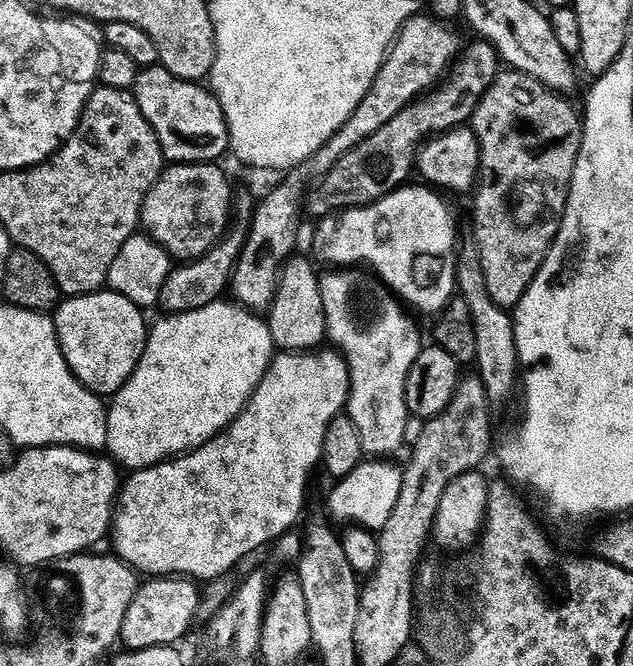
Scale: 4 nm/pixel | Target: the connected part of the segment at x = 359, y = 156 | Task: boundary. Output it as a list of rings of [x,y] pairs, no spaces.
[[[477,39],[477,44],[472,44],[461,51],[458,59],[448,69],[448,75],[432,89],[431,92],[420,97],[416,103],[406,106],[402,114],[396,114],[378,130],[378,134],[370,134],[366,142],[354,146],[350,154],[346,154],[336,165],[324,175],[324,179],[319,181],[309,191],[306,197],[306,212],[315,218],[323,218],[332,215],[333,212],[342,212],[346,208],[365,208],[367,204],[372,204],[376,200],[381,200],[384,196],[389,196],[391,192],[397,192],[400,188],[409,183],[408,180],[414,176],[416,167],[416,155],[424,147],[426,141],[440,135],[441,132],[449,132],[455,128],[465,127],[471,121],[472,115],[478,110],[478,104],[482,102],[484,95],[502,71],[502,61],[496,47],[489,44],[487,40]]]

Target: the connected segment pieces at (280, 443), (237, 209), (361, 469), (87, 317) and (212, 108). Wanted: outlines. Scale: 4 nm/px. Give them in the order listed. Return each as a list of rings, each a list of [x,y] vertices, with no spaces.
[[[313,350],[310,352],[285,352],[277,355],[271,366],[266,370],[258,390],[250,398],[250,402],[244,407],[240,417],[220,435],[212,440],[207,440],[200,448],[194,448],[191,452],[177,456],[171,460],[165,460],[162,464],[156,464],[152,468],[142,468],[131,473],[132,476],[123,481],[118,493],[118,507],[114,512],[110,541],[114,547],[115,555],[124,560],[137,573],[148,578],[191,578],[193,581],[216,580],[224,576],[235,564],[243,562],[247,556],[255,554],[259,548],[275,545],[281,536],[287,536],[293,531],[292,528],[301,523],[305,515],[304,499],[308,496],[308,483],[312,480],[312,471],[321,467],[324,458],[324,443],[326,432],[330,422],[341,415],[348,407],[348,396],[351,394],[351,371],[343,355],[336,350]]]
[[[237,191],[234,200],[234,215],[228,235],[223,236],[202,258],[189,260],[173,267],[160,295],[159,307],[165,308],[163,310],[165,313],[181,316],[190,310],[202,310],[202,306],[210,306],[231,289],[232,275],[242,254],[242,246],[248,237],[254,211],[254,199],[252,200],[250,193]]]
[[[384,458],[365,459],[364,463],[358,466],[358,470],[354,470],[354,474],[335,485],[336,489],[328,496],[326,511],[337,525],[365,528],[375,534],[383,530],[398,503],[404,474],[401,465],[390,463],[394,462]]]
[[[111,290],[91,292],[85,296],[70,296],[61,303],[54,313],[56,333],[62,354],[70,366],[70,370],[84,386],[101,398],[111,398],[134,374],[142,354],[146,350],[146,342],[150,331],[149,321],[144,321],[145,313],[130,298],[122,298],[122,294]]]
[[[162,66],[141,71],[134,95],[146,122],[158,134],[165,161],[172,164],[210,164],[229,151],[228,123],[215,95],[203,83],[174,78]]]

